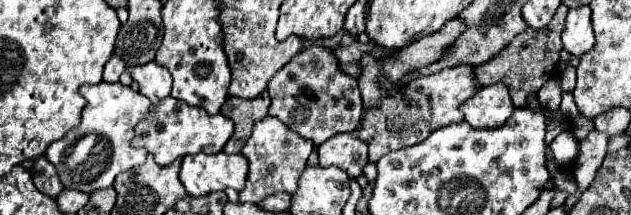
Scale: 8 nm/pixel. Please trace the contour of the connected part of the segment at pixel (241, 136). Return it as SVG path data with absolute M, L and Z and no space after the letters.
M266 91L260 93L260 97L250 99L250 101L240 99L240 97L226 99L220 113L234 121L234 133L228 139L228 145L224 147L226 153L238 153L246 145L254 123L264 119L264 115L268 115L268 107L270 107L270 97Z

